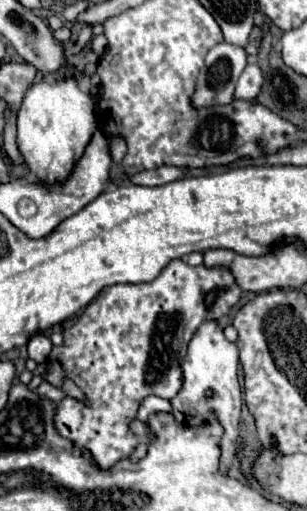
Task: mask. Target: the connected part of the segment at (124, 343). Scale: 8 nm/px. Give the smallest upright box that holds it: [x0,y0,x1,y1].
[43,260,241,470]

